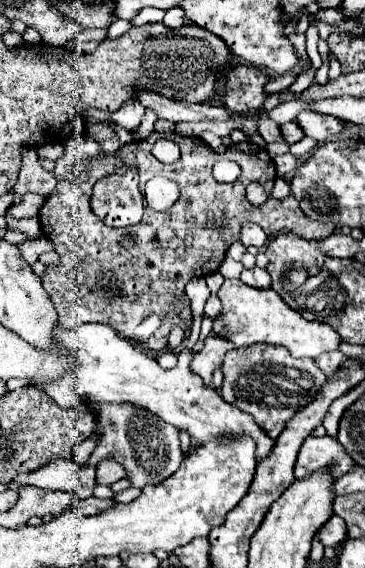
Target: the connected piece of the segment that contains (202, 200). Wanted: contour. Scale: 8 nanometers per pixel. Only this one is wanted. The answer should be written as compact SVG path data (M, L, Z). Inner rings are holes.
M154 131L152 135L148 135L146 139L142 139L138 143L132 141L128 145L122 145L114 153L116 159L112 161L112 167L138 165L139 189L142 195L144 195L145 183L148 179L152 179L156 175L168 175L168 179L176 181L178 187L180 187L180 199L174 203L174 209L164 211L164 213L154 213L154 210L148 208L144 211L142 223L138 223L130 229L108 227L90 209L90 193L92 193L92 185L96 183L96 167L86 167L88 171L84 171L84 173L80 171L80 177L76 181L78 187L72 187L72 195L74 195L74 191L78 193L78 203L72 205L72 213L68 213L68 215L58 213L56 207L52 205L52 195L48 197L48 201L42 205L42 209L38 213L44 235L52 241L56 253L60 255L58 265L48 265L46 273L42 275L42 285L46 287L46 293L50 295L52 303L56 305L58 321L64 327L70 327L70 329L76 329L84 323L104 323L104 325L110 325L116 333L120 333L122 339L130 339L130 341L138 341L138 343L146 345L144 349L148 349L148 351L162 351L168 345L168 335L170 335L172 327L180 327L184 331L190 329L194 317L192 317L190 299L188 299L184 287L194 277L206 277L206 275L212 275L212 273L218 271L218 267L224 261L226 249L234 241L240 239L240 225L250 221L250 223L258 223L266 231L266 235L274 235L276 231L280 231L280 233L288 231L288 233L294 233L294 235L302 237L302 239L324 239L326 235L334 233L334 229L336 229L336 223L322 223L322 221L308 219L302 213L302 209L298 207L298 201L294 197L286 197L284 201L268 199L268 217L252 217L252 213L258 211L258 209L252 207L246 199L248 183L264 177L264 181L260 181L260 183L264 185L264 189L272 191L274 177L276 177L276 169L274 169L274 163L270 159L268 151L258 147L256 143L242 141L242 143L236 143L236 145L226 149L226 159L232 159L232 161L240 163L242 173L240 173L238 181L234 181L230 185L224 185L224 183L214 181L214 177L212 177L212 165L218 161L220 155L216 151L212 151L200 137L184 137L184 135L178 135L174 131L166 133L162 137L170 139L170 141L176 141L180 145L182 155L176 163L164 165L152 155L150 149L160 139L160 133ZM124 235L130 235L134 239L134 245L122 247L120 241L122 241Z

